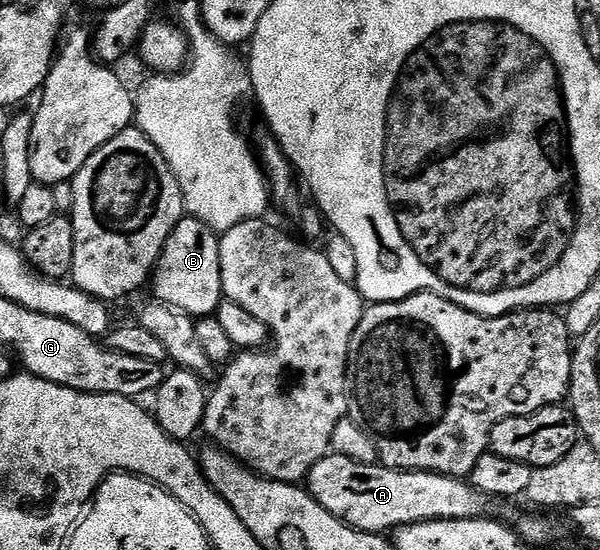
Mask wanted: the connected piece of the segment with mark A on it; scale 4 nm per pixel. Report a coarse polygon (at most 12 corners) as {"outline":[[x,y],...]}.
{"outline":[[329,454],[306,490],[359,532],[479,520],[467,479]]}

